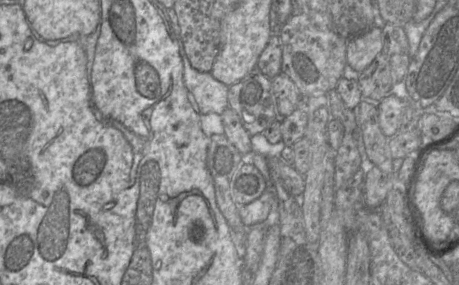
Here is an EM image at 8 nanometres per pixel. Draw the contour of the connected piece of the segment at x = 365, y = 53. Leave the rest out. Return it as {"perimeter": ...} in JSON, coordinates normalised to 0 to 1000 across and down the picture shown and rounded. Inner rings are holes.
{"perimeter":[[[813,91],[789,119],[756,140],[756,228],[780,256],[786,256],[832,182],[832,172],[832,102]]]}

